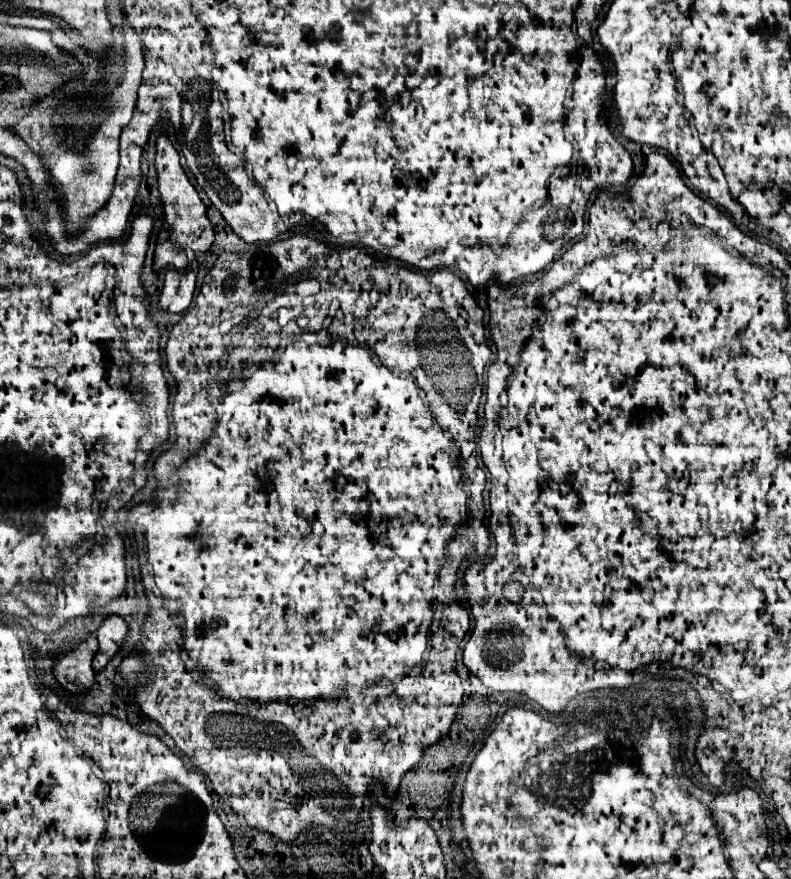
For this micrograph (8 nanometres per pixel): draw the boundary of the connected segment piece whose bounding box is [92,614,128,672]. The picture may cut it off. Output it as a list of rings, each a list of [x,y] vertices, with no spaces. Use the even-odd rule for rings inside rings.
[[[110,614],[104,618],[104,622],[98,628],[98,652],[94,654],[92,660],[96,672],[100,672],[118,652],[122,640],[126,638],[126,632],[128,632],[128,624],[122,620],[122,616]]]

